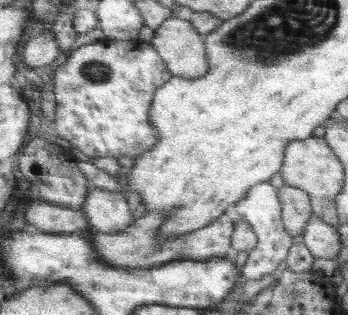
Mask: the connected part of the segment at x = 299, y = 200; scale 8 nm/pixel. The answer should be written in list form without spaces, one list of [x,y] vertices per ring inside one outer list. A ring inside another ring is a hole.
[[[285,185],[278,189],[278,199],[282,207],[281,219],[285,230],[299,239],[305,231],[305,225],[315,219],[310,196],[297,187]]]

